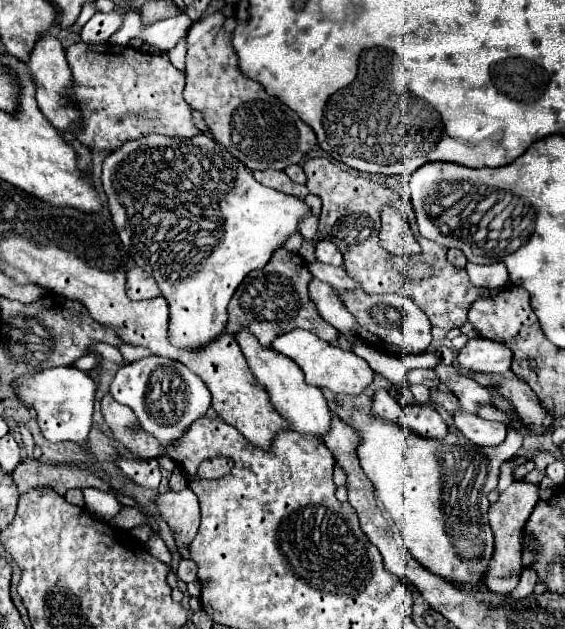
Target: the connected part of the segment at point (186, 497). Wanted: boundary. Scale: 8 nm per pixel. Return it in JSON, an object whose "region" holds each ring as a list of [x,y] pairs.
{"region":[[[191,489],[167,491],[157,497],[157,505],[177,545],[189,545],[199,529],[199,501],[195,493]]]}

